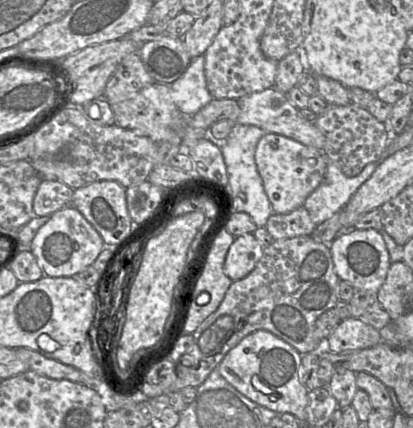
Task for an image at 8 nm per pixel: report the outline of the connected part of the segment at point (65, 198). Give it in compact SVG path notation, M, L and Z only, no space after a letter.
M43 179L33 200L36 217L51 216L58 210L72 206L74 189L57 180Z

